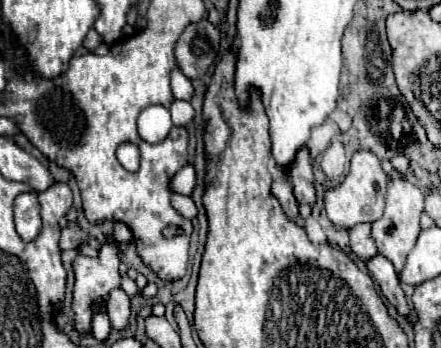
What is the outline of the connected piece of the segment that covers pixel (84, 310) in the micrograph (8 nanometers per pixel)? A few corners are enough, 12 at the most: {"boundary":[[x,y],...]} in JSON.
{"boundary":[[119,245],[75,265],[73,309],[79,331],[91,329],[91,305],[119,287]]}

